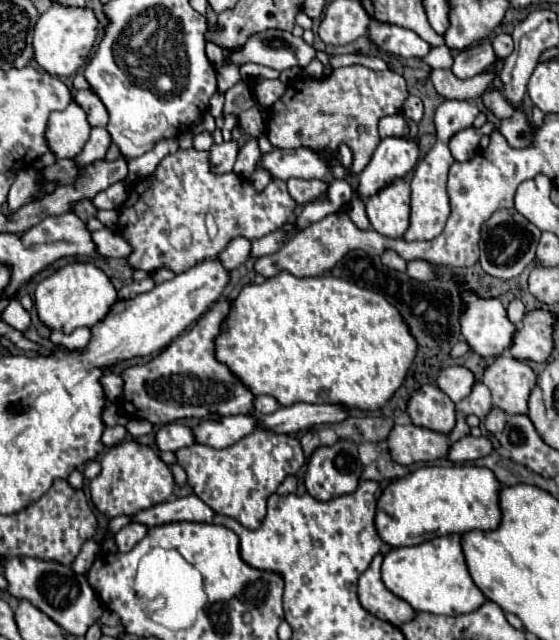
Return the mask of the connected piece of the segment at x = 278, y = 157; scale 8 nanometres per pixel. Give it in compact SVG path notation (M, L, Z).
M272 149L270 153L262 153L258 159L258 167L266 169L276 179L320 179L328 175L328 161L324 157L332 157L332 153L312 153L310 149Z

